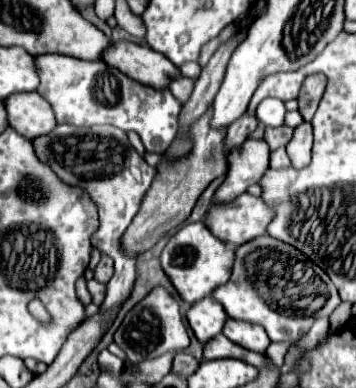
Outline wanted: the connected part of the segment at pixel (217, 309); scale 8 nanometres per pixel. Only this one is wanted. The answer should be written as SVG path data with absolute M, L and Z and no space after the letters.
M207 298L205 302L197 302L187 312L187 322L193 328L199 342L207 344L215 336L219 336L227 322L227 312L223 306L217 304L217 300Z

